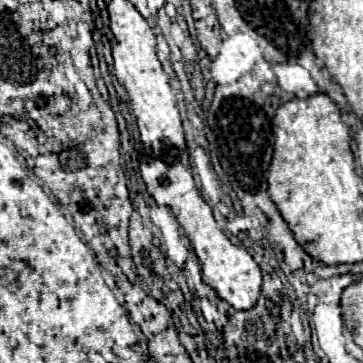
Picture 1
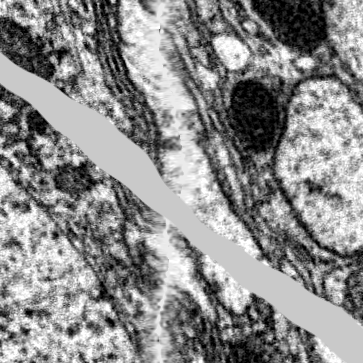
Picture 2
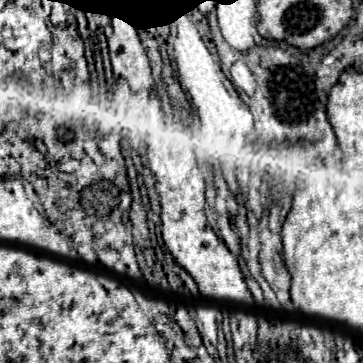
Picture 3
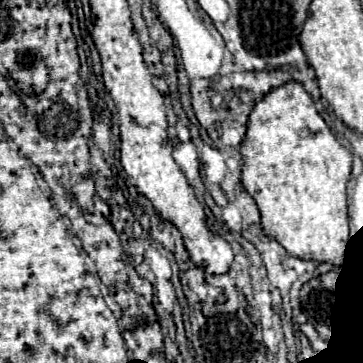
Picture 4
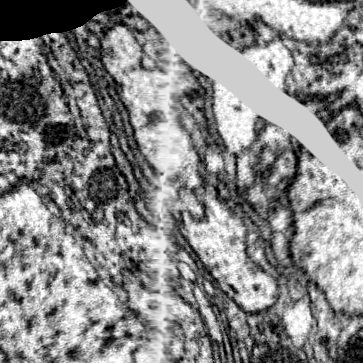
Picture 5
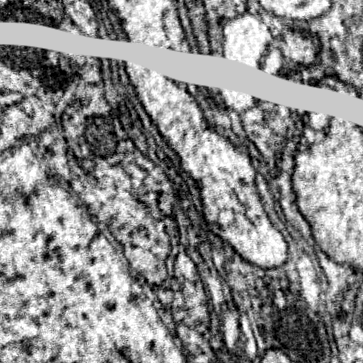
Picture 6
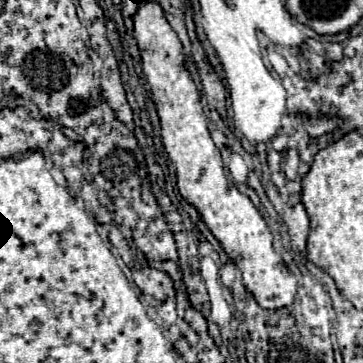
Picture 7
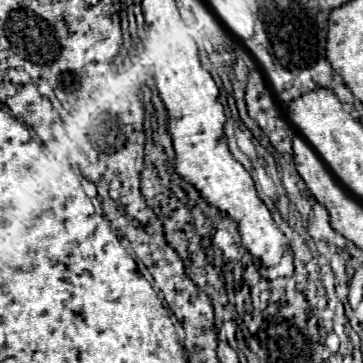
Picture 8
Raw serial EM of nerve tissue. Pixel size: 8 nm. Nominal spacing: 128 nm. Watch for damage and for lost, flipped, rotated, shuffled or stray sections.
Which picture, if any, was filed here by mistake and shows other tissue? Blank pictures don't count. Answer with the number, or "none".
none

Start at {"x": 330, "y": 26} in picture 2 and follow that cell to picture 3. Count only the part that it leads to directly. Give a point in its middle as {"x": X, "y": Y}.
{"x": 359, "y": 108}

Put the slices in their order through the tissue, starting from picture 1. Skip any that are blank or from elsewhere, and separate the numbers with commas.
1, 2, 8, 4, 3, 7, 5, 6

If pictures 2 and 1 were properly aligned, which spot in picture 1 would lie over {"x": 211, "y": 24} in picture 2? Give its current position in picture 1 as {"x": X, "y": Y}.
{"x": 206, "y": 41}

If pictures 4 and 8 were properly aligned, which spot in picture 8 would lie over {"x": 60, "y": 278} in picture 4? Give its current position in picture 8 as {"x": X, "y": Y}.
{"x": 119, "y": 287}

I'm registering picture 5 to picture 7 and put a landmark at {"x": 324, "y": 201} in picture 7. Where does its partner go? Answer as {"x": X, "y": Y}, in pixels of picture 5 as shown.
{"x": 309, "y": 193}

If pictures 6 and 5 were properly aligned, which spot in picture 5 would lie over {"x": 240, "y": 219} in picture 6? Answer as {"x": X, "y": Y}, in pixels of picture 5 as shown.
{"x": 229, "y": 265}

